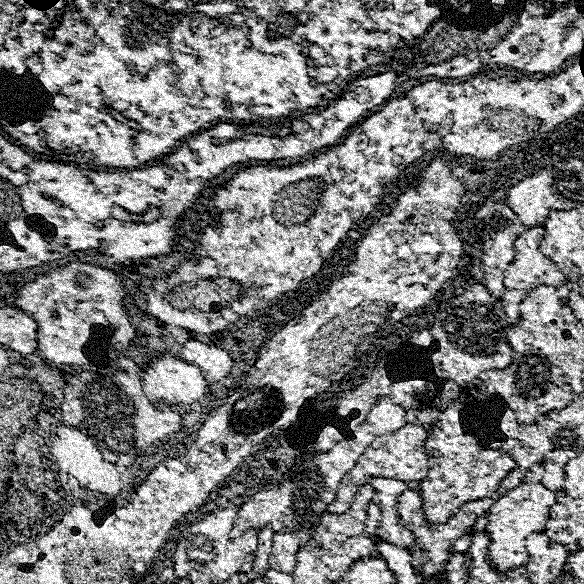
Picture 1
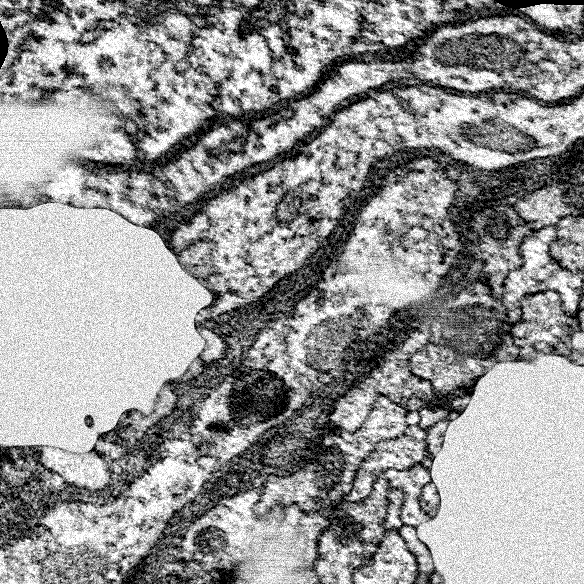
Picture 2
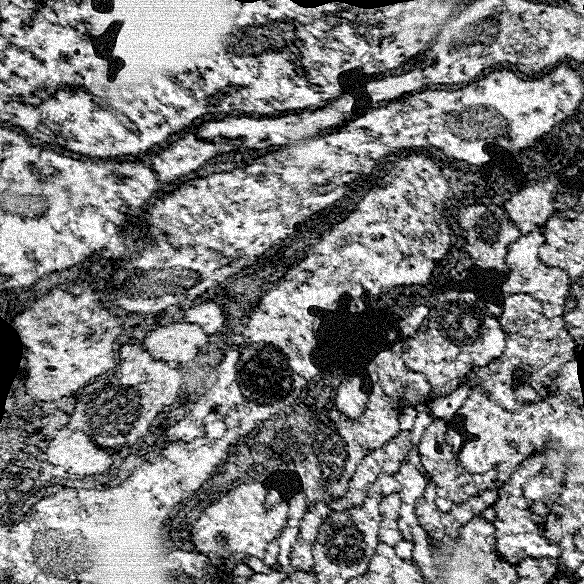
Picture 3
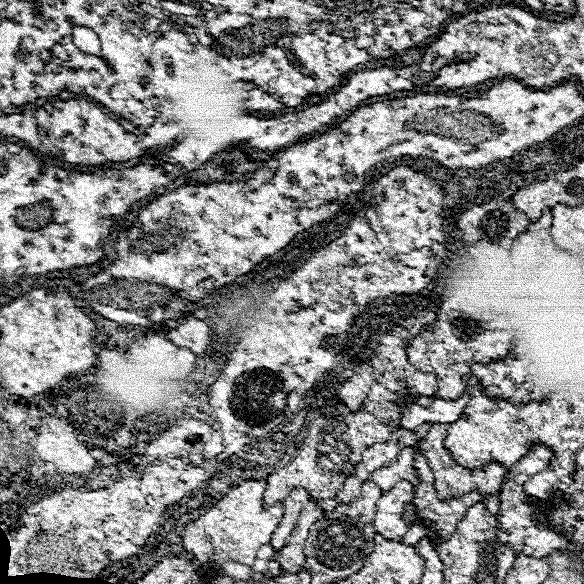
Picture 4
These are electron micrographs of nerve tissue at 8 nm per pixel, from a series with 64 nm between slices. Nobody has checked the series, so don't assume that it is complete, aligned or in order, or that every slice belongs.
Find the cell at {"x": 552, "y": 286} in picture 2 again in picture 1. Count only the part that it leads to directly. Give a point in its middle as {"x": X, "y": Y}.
{"x": 531, "y": 269}

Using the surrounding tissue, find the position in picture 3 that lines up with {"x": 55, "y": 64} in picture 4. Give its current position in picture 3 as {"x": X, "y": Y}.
{"x": 54, "y": 54}

